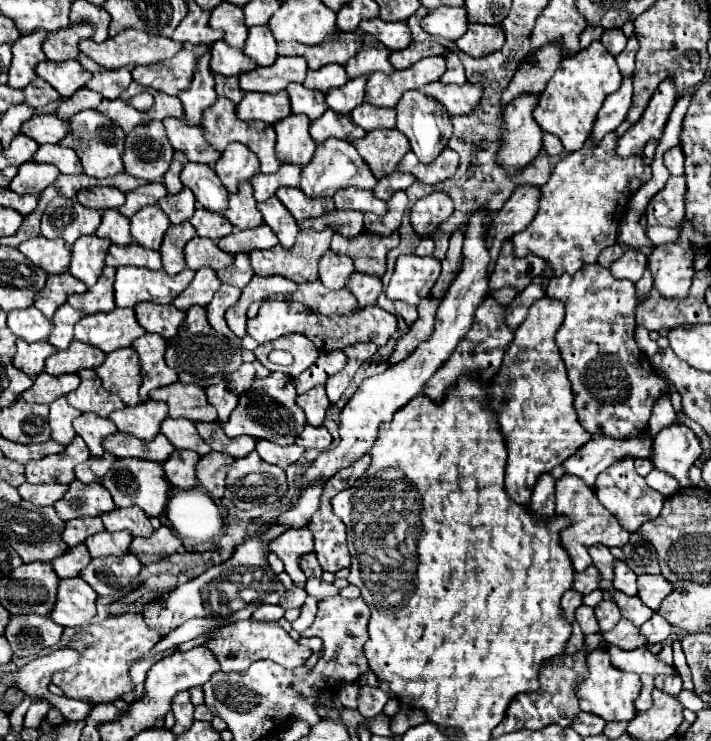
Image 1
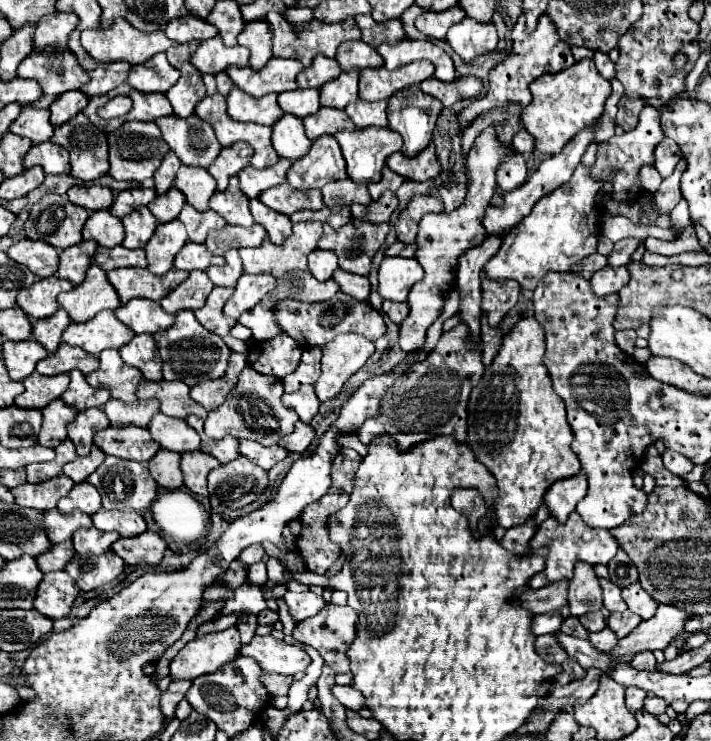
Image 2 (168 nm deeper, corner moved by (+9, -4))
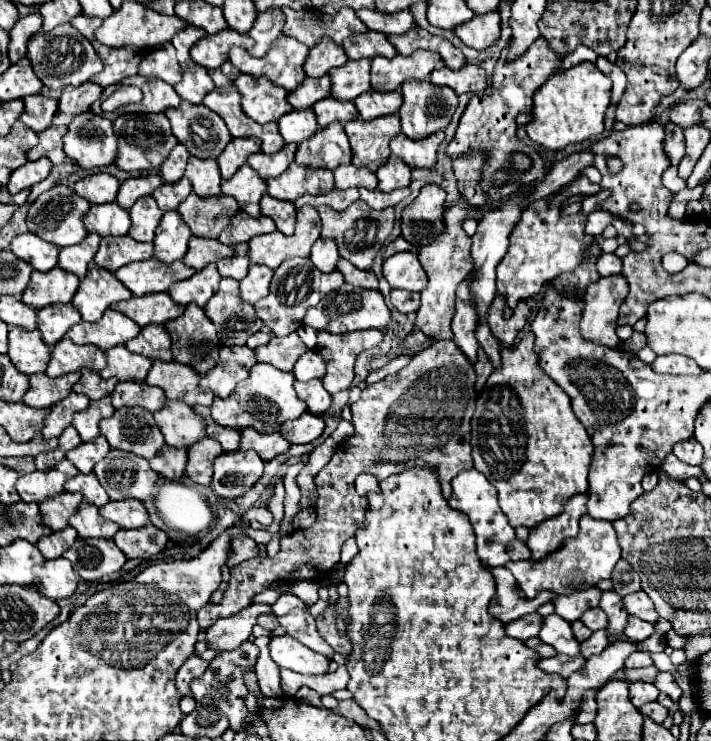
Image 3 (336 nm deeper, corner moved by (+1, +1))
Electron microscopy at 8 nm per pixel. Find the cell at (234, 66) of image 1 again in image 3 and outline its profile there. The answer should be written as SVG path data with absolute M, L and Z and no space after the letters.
M225 29L221 33L215 35L205 35L203 39L199 39L193 47L191 47L191 59L205 67L205 69L217 69L221 67L227 59L229 59L229 49L237 45L243 49L251 49L255 45L255 41L245 35L245 33L237 33L233 29Z

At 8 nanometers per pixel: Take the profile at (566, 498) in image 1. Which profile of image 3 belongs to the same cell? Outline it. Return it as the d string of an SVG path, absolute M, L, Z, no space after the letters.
M589 515L581 517L579 525L581 525L579 535L575 539L569 539L561 551L545 557L545 561L539 561L539 565L531 565L531 561L517 561L517 563L509 561L505 565L517 579L527 599L535 599L539 591L553 591L557 595L567 595L579 589L593 587L601 579L611 577L611 571L615 569L621 557L621 547L617 545L613 525L609 521L597 521Z

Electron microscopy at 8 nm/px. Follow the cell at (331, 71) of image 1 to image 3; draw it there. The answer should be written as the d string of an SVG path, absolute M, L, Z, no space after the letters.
M321 39L317 45L313 45L309 49L309 55L305 59L305 73L309 77L321 77L325 75L329 69L333 67L341 67L347 63L347 55L343 51L343 47L335 45L335 41L331 39Z

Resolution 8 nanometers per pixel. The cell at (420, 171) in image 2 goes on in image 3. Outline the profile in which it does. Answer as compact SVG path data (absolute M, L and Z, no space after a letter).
M437 131L429 137L425 137L425 141L413 141L409 137L405 137L405 133L399 133L393 141L391 141L391 153L395 153L397 157L401 157L409 167L431 167L435 163L437 157L437 147L443 141L443 131Z

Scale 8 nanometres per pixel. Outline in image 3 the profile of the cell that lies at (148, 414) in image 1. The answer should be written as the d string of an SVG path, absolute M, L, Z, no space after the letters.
M123 381L111 393L113 407L145 407L155 413L165 403L165 393L159 387L151 387L145 381Z

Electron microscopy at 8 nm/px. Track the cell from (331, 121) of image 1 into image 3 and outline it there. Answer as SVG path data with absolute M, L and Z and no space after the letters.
M327 97L327 99L321 99L317 101L317 105L313 105L315 113L317 113L317 121L319 121L319 127L325 127L333 121L353 121L359 117L355 105L351 101L337 101L333 97Z

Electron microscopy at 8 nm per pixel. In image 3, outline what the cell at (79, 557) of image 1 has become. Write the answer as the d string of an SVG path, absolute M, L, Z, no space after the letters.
M67 527L67 529L41 537L37 541L37 549L41 551L45 559L57 559L65 553L65 549L69 549L69 545L75 543L75 539L77 539L77 531L73 527Z

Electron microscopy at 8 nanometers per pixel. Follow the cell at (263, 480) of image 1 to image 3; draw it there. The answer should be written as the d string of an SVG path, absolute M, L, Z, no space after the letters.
M255 451L221 453L213 463L213 491L219 497L239 497L263 475L263 461Z

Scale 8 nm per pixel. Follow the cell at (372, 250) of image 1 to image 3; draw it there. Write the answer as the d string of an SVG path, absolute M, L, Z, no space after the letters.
M357 199L353 205L349 205L349 209L343 211L335 211L329 205L321 205L317 207L319 211L319 219L323 225L321 237L329 237L335 239L339 245L339 255L347 261L351 261L355 267L359 269L371 269L371 263L375 259L375 255L381 251L385 239L389 237L393 223L395 223L395 213L393 209L383 209L383 211L373 211L369 209L369 205L365 205L365 201Z

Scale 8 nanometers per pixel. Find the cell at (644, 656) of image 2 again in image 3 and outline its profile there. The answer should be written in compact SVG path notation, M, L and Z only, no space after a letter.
M635 651L625 659L625 667L649 667L649 665L653 665L653 661L645 651Z

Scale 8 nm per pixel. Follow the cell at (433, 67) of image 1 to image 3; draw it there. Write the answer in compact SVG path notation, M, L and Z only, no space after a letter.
M413 51L409 57L395 55L393 59L375 57L371 61L371 87L375 91L395 91L405 79L427 79L443 61L433 51Z

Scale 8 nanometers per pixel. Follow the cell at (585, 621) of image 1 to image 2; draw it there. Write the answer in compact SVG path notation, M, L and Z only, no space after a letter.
M577 616L565 618L565 622L561 626L561 632L563 634L569 634L569 636L577 636L577 638L589 638L589 632L581 626L581 622L579 622Z

